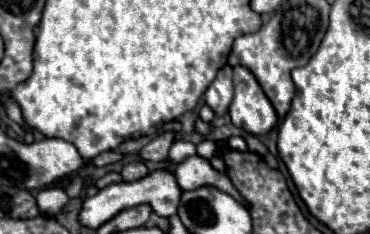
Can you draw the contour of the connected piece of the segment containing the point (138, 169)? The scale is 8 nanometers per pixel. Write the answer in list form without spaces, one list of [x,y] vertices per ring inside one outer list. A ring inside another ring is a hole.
[[[131,162],[131,164],[125,164],[123,170],[121,170],[121,176],[123,176],[123,182],[135,182],[135,180],[141,180],[143,176],[147,176],[147,166],[143,162]]]

